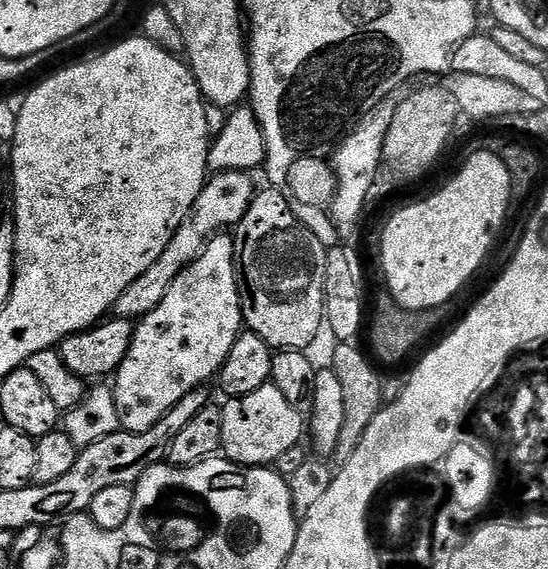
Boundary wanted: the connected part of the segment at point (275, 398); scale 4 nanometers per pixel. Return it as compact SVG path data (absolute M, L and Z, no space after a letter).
M271 382L254 390L254 394L246 394L229 399L223 405L222 414L222 452L233 464L242 464L245 466L272 466L281 454L286 454L290 446L301 443L302 437L306 432L305 417L290 402L286 402L286 397L279 392Z

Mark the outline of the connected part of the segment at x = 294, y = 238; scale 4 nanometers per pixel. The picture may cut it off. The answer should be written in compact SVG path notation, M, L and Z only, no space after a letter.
M274 187L257 191L246 214L234 229L236 245L236 281L240 291L240 309L247 331L258 334L273 350L304 350L325 327L324 279L328 273L328 249L290 210L290 202Z

